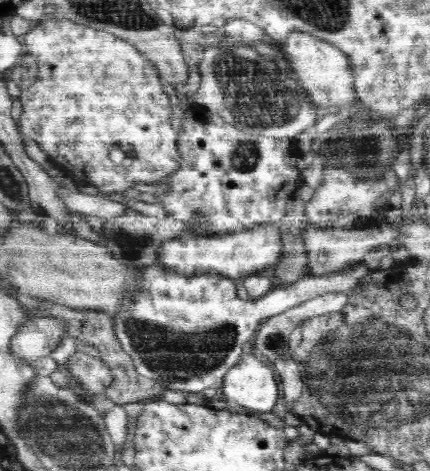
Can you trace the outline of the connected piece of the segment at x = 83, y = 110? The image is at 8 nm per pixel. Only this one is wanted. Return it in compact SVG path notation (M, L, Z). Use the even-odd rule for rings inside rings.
M64 16L43 18L33 24L33 27L22 37L25 47L25 53L33 55L38 65L38 78L29 89L24 90L19 98L22 105L22 114L19 118L19 131L27 139L32 139L40 145L40 148L50 157L63 173L73 175L81 184L85 182L97 187L102 194L105 193L122 193L132 187L135 183L154 183L161 181L163 178L170 176L180 164L180 155L177 151L178 130L171 126L169 119L172 114L173 102L172 93L169 88L163 88L161 77L155 73L155 67L151 61L148 61L143 53L137 51L137 47L131 45L128 41L123 41L106 31L99 31L86 25L73 23ZM113 149L121 149L125 153L122 164L116 165L109 153Z

